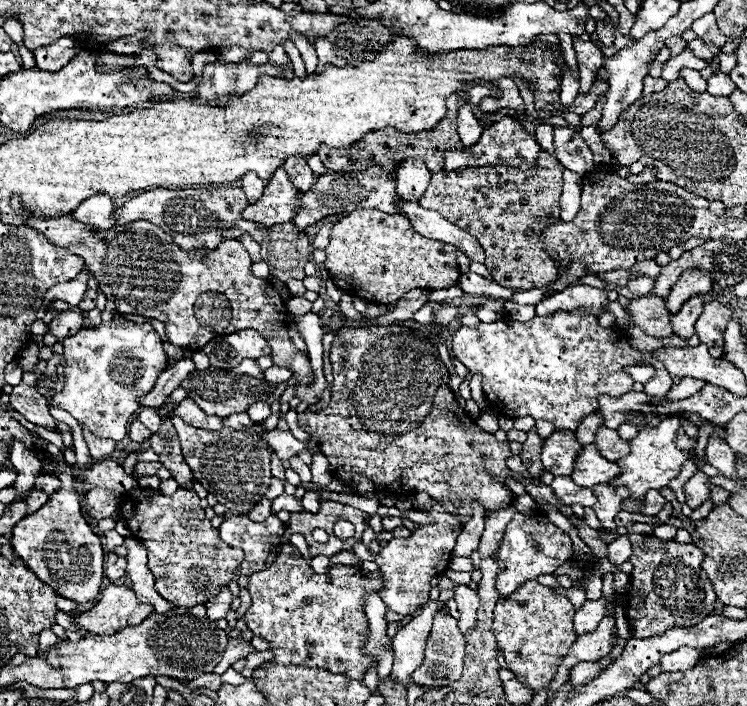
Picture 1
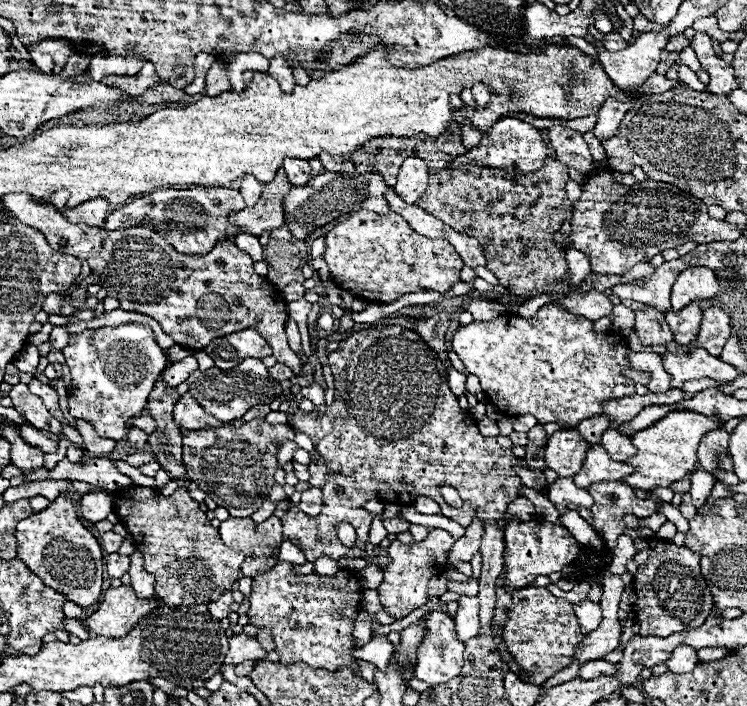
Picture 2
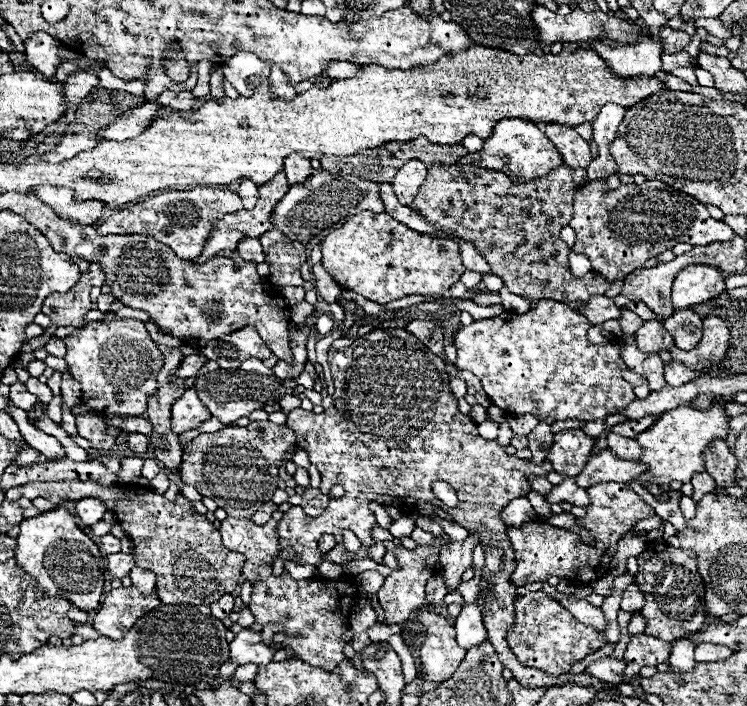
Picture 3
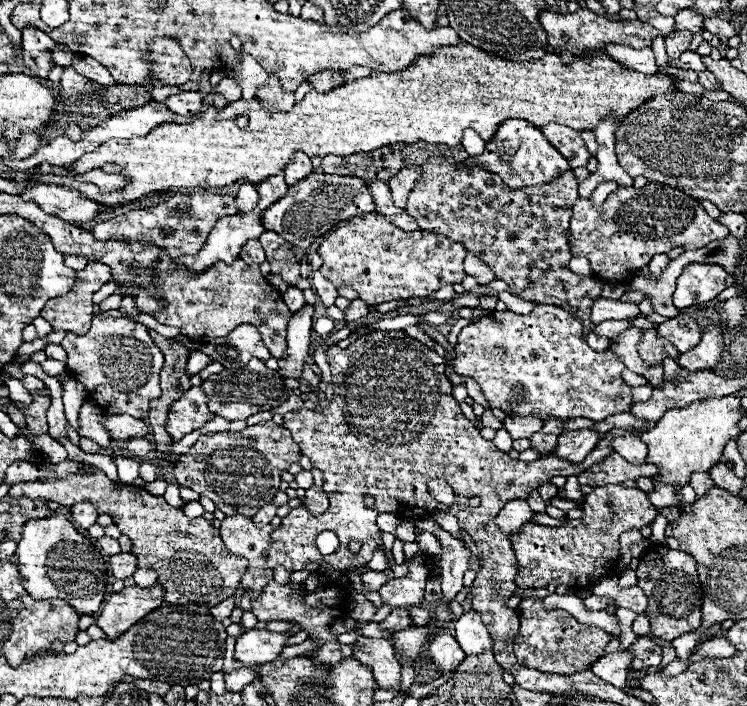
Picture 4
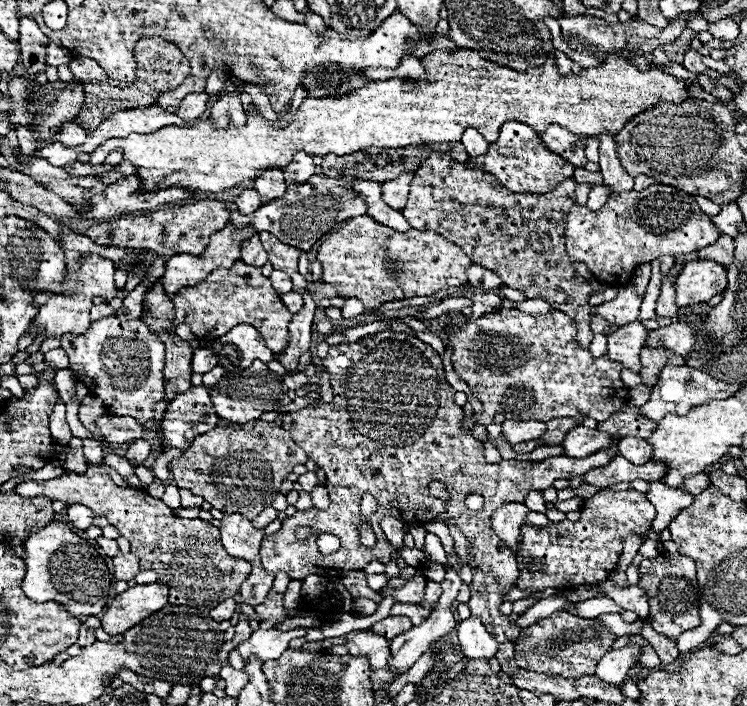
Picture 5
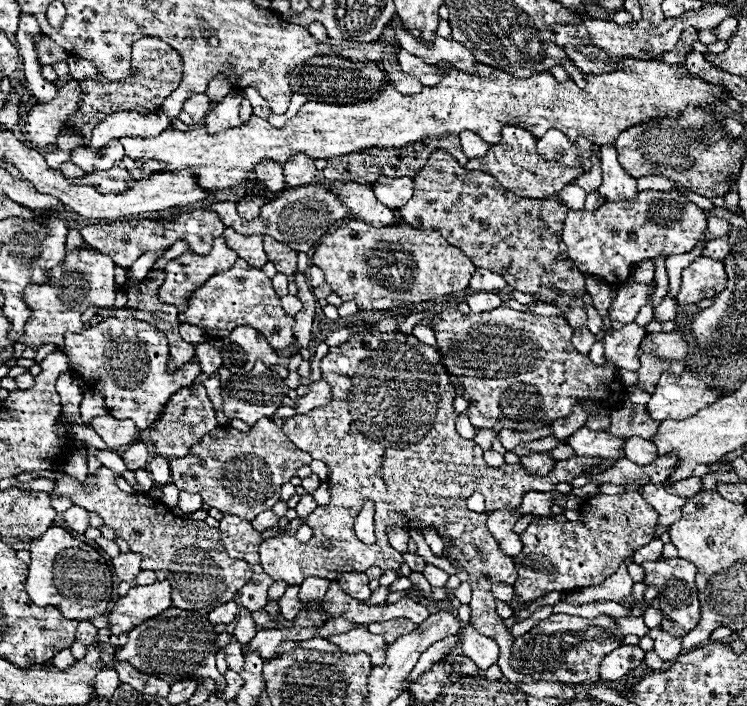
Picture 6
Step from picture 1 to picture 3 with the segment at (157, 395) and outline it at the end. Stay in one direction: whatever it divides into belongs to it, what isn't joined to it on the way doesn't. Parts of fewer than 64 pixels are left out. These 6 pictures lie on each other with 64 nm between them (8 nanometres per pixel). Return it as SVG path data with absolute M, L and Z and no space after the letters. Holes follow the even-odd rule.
M192 354L192 356L186 356L182 360L182 366L176 370L176 376L180 378L192 378L194 374L198 374L198 370L204 366L206 358L202 354Z

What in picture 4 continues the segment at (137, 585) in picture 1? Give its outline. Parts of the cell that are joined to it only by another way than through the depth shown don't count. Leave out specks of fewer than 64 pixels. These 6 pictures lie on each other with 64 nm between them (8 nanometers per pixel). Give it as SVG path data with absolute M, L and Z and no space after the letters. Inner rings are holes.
M136 570L134 572L134 582L138 586L152 586L156 582L158 574L154 570Z

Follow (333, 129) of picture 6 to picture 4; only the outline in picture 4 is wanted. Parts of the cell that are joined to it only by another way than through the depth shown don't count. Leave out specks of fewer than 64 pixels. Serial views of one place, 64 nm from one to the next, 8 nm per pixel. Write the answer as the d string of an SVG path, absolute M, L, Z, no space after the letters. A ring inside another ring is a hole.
M458 44L458 46L446 46L446 48L440 48L440 50L434 52L434 56L432 56L432 54L430 54L430 56L422 56L422 58L418 58L410 68L406 68L406 70L402 70L402 72L390 72L390 74L380 72L380 74L374 74L374 76L368 76L368 78L352 80L352 82L348 82L348 84L344 84L344 86L340 86L340 88L334 88L334 90L330 90L330 92L324 92L324 94L318 94L316 90L310 90L310 92L304 96L304 100L300 100L290 112L284 112L284 114L274 114L274 116L266 114L258 100L248 100L248 102L246 102L246 100L236 100L236 102L230 102L230 104L228 104L224 110L220 110L220 112L216 112L216 108L210 106L210 108L206 108L206 114L196 116L196 118L194 118L192 122L188 122L188 124L174 124L174 122L170 122L170 124L156 126L150 134L146 134L146 136L142 136L142 138L132 138L132 140L106 140L102 146L98 146L98 150L94 150L94 152L90 152L90 154L84 154L78 162L70 164L68 172L70 172L72 176L66 176L66 178L64 178L64 176L50 176L50 174L48 174L48 176L32 176L32 172L30 172L30 178L32 178L32 184L34 184L34 182L46 182L46 184L60 184L60 186L76 188L76 190L80 190L80 194L82 194L84 198L90 198L90 200L102 202L104 206L118 206L118 204L128 204L128 202L138 200L140 196L146 196L146 194L152 194L152 192L162 192L162 190L175 190L175 188L202 188L202 190L212 190L212 188L232 186L236 180L246 180L246 182L250 180L252 184L258 184L258 182L262 182L262 178L268 178L270 174L278 174L278 172L282 172L282 170L286 168L286 162L290 162L290 156L296 154L298 150L306 152L306 154L312 158L312 156L326 156L326 154L346 156L346 154L358 154L358 152L362 152L362 150L376 150L378 146L390 146L390 144L414 144L414 142L420 142L420 140L430 142L430 144L448 144L448 146L456 146L456 144L460 144L460 140L462 140L462 132L464 132L466 128L474 128L474 130L476 130L476 132L488 142L488 140L492 140L492 138L496 136L498 126L500 126L504 120L508 120L508 118L528 120L532 126L538 126L538 128L544 128L544 126L550 124L550 122L558 122L558 124L562 124L562 126L570 126L570 128L574 128L574 130L578 130L578 132L582 132L582 130L596 130L598 122L600 122L602 118L610 116L610 114L620 116L620 122L622 122L630 112L634 112L636 108L640 108L644 102L652 100L654 96L658 96L658 94L676 94L676 92L678 92L678 90L676 90L676 84L674 84L674 80L672 80L668 74L658 74L658 72L656 72L656 74L638 74L638 72L628 70L626 66L620 66L618 62L610 60L604 52L602 52L602 54L594 54L594 56L590 58L590 62L586 62L586 60L582 60L582 58L576 58L574 64L570 64L570 66L562 66L562 64L560 64L560 58L558 58L556 54L546 54L544 60L534 60L534 62L520 64L520 62L504 62L502 58L494 58L494 56L490 56L490 54L486 54L486 52L478 50L478 48L474 48L474 46ZM238 114L246 114L246 116L248 116L248 126L246 126L246 128L238 128L238 126L234 124L234 120L236 120ZM108 162L110 162L110 164L118 164L118 166L122 166L122 168L124 168L122 176L126 176L126 178L132 180L124 190L120 190L120 192L112 192L112 194L102 194L94 184L82 184L82 182L74 180L76 174L82 174L84 170L90 170L90 168L100 168L102 164L108 164Z

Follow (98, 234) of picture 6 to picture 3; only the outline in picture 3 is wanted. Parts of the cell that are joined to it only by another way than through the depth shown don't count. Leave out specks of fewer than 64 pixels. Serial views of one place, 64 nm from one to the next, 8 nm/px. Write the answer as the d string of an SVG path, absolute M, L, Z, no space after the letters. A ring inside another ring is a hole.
M196 186L192 190L170 190L158 196L150 196L146 202L132 204L126 210L116 210L110 218L98 224L98 234L146 234L172 248L172 252L184 260L198 258L204 242L210 236L212 226L222 214L242 210L242 202L236 192L218 190L208 186Z

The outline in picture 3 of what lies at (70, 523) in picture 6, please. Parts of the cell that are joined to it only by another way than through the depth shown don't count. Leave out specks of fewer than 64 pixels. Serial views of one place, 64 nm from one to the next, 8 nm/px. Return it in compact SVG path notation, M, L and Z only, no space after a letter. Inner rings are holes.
M82 498L76 502L76 516L84 526L92 526L102 520L106 506L98 498Z

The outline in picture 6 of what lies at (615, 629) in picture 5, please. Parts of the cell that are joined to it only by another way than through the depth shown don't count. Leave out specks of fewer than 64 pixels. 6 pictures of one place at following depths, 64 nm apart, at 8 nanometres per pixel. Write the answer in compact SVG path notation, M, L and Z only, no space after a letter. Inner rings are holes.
M638 616L638 618L616 618L616 622L618 622L618 626L620 626L620 630L622 630L622 634L624 636L628 636L628 634L636 634L636 636L646 636L648 632L650 632L650 628L644 624L644 618L642 616Z

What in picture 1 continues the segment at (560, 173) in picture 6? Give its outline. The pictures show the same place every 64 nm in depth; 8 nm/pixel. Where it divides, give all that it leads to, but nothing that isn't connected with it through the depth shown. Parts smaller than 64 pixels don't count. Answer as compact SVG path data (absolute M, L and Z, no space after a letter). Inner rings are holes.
M504 116L500 122L494 122L492 126L488 126L482 134L482 138L478 140L478 144L466 148L466 150L452 150L446 152L446 164L444 170L460 170L462 166L514 166L520 170L530 170L534 166L538 166L538 154L542 152L536 136L528 134L526 128L522 126L522 122Z

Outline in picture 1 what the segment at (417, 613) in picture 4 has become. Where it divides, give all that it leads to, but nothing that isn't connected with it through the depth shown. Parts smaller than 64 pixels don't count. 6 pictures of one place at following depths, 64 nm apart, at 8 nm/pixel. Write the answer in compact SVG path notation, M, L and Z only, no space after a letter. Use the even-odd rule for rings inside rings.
M438 610L426 640L424 660L412 674L414 684L438 688L456 682L462 676L464 646L466 642L456 626L456 618Z

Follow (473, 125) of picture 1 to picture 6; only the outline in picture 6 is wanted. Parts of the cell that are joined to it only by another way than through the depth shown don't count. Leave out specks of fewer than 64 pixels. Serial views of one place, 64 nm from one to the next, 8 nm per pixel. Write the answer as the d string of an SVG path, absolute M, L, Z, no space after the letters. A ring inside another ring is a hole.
M468 130L458 134L460 138L460 144L462 144L462 150L468 158L476 158L476 156L484 156L490 148L490 145L486 142L482 142L478 135Z

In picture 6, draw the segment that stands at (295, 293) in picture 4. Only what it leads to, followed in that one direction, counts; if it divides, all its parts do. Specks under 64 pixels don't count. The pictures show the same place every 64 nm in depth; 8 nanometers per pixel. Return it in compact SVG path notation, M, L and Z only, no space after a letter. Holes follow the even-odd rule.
M284 296L282 298L282 308L288 316L296 316L302 310L302 302L298 302L296 296Z

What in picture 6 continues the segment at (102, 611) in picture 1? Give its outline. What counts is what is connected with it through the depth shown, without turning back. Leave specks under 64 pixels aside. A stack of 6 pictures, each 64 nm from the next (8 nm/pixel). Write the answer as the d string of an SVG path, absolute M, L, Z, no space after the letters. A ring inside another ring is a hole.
M154 582L150 586L132 588L110 610L110 630L114 634L130 632L134 626L140 626L148 618L154 618L172 608L170 592L170 582Z

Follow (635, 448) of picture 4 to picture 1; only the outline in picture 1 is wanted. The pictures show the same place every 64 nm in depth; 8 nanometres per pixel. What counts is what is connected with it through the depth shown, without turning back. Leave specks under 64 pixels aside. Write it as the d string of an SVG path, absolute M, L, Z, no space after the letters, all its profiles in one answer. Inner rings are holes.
M602 426L596 434L596 444L598 444L598 450L608 458L608 460L620 460L624 456L630 454L630 446L626 440L622 440L618 436L616 430L610 430L606 426Z

